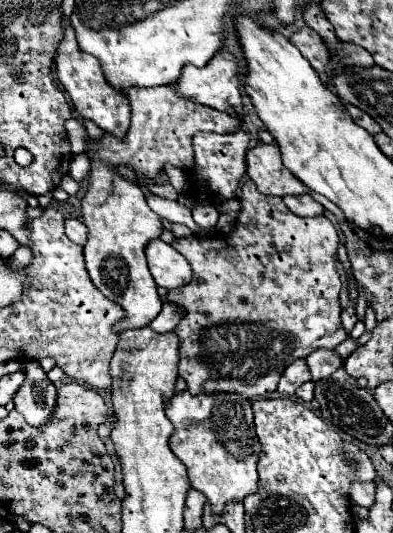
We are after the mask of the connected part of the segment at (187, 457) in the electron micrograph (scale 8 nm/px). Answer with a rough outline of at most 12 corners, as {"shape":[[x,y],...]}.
{"shape":[[167,400],[169,446],[215,514],[257,490],[253,408]]}

